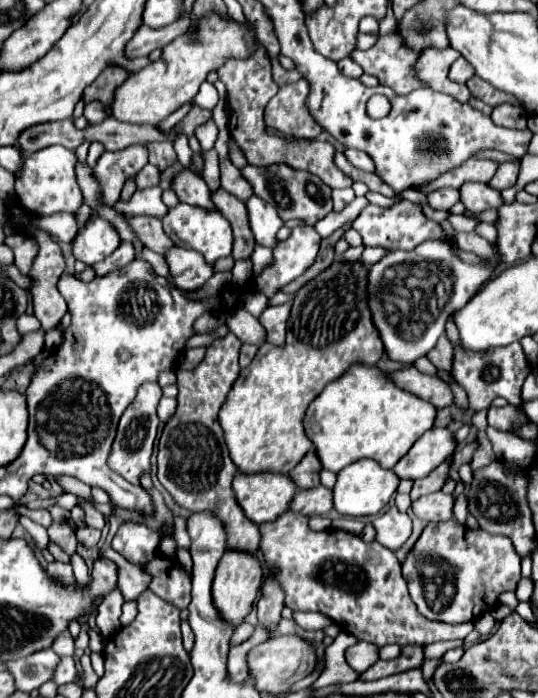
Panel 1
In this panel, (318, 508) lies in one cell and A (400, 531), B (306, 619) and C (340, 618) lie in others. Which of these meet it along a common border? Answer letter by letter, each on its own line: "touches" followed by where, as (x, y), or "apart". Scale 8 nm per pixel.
A: apart
B: apart
C: touches (298, 512)

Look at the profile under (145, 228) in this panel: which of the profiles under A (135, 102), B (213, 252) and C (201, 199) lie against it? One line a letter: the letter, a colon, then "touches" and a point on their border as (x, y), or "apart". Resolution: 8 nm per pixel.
A: apart
B: touches (166, 233)
C: apart

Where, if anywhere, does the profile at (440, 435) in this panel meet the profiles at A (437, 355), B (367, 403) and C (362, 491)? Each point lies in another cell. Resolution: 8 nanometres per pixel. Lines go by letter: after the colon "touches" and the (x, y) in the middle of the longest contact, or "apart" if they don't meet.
A: apart
B: touches (412, 445)
C: touches (396, 473)

